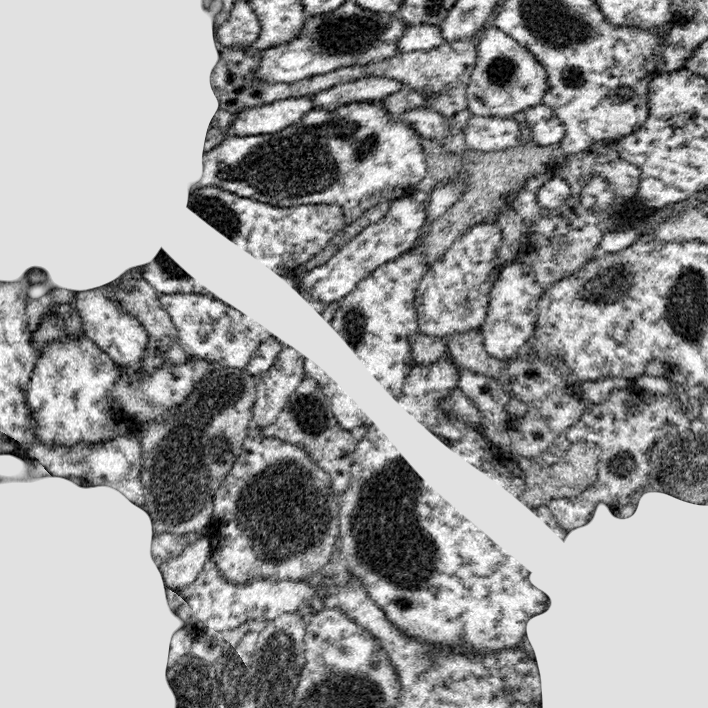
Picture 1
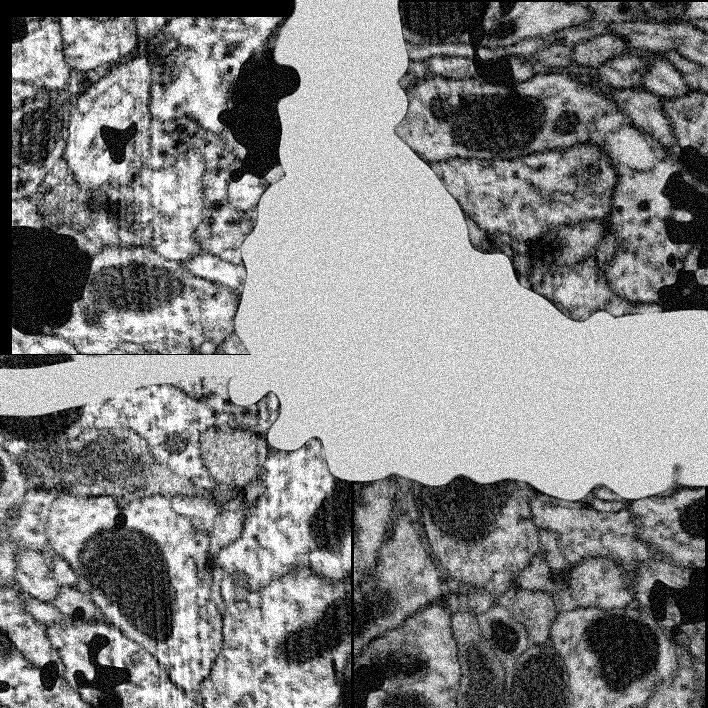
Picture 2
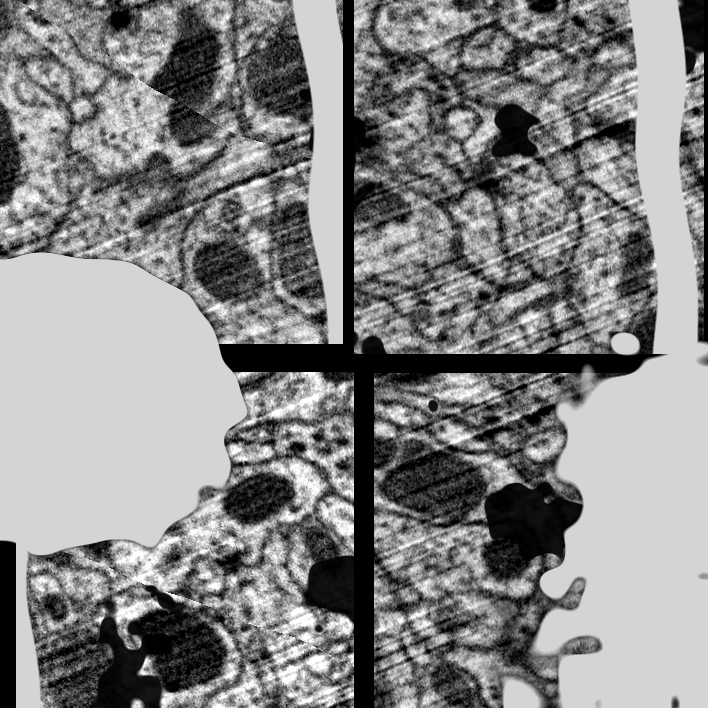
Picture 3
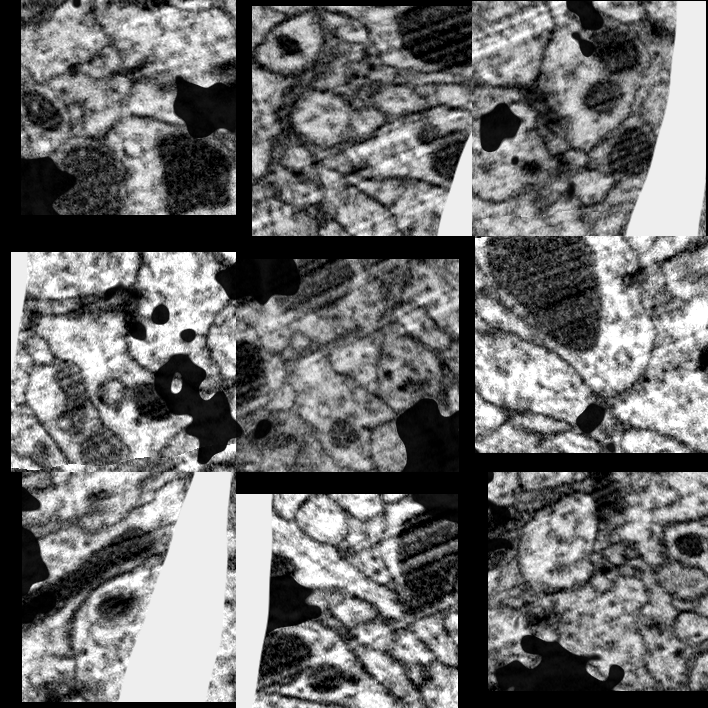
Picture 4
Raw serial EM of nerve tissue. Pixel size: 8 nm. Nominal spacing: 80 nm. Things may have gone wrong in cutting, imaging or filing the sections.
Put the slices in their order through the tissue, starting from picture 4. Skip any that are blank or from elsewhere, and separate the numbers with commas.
4, 2, 3, 1

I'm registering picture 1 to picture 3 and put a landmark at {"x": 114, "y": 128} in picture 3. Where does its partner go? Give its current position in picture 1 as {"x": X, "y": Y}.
{"x": 501, "y": 583}

